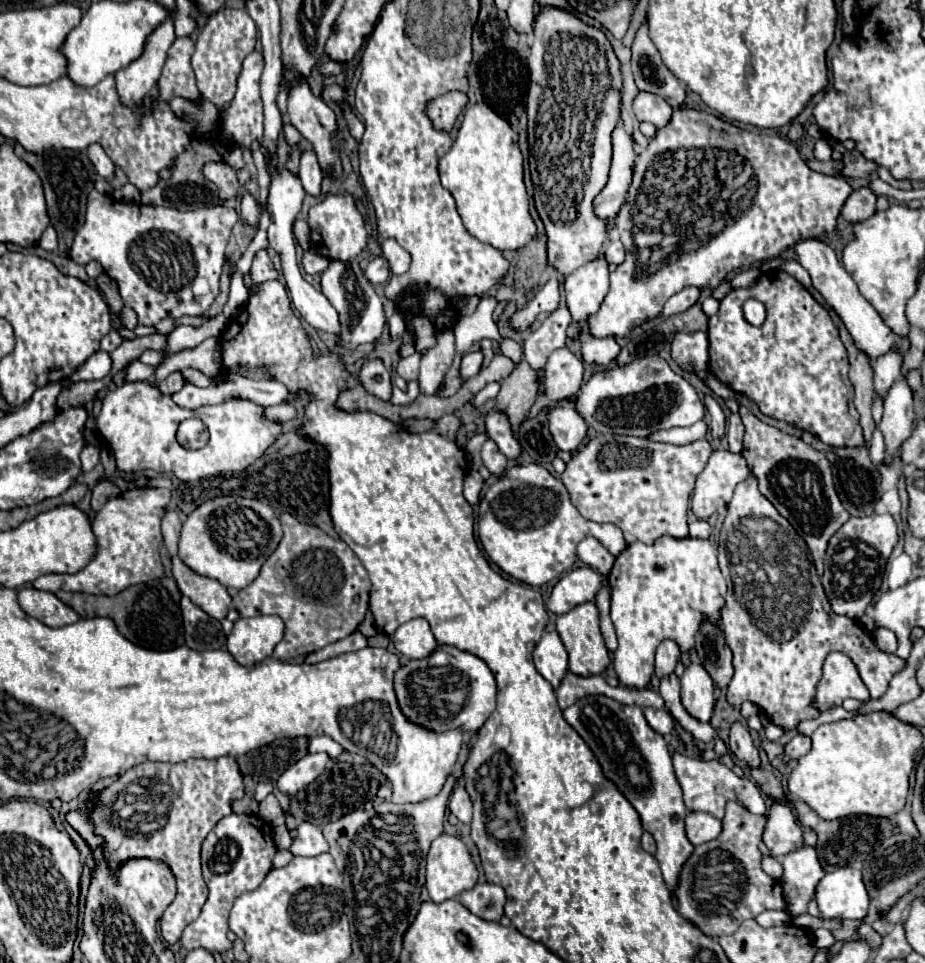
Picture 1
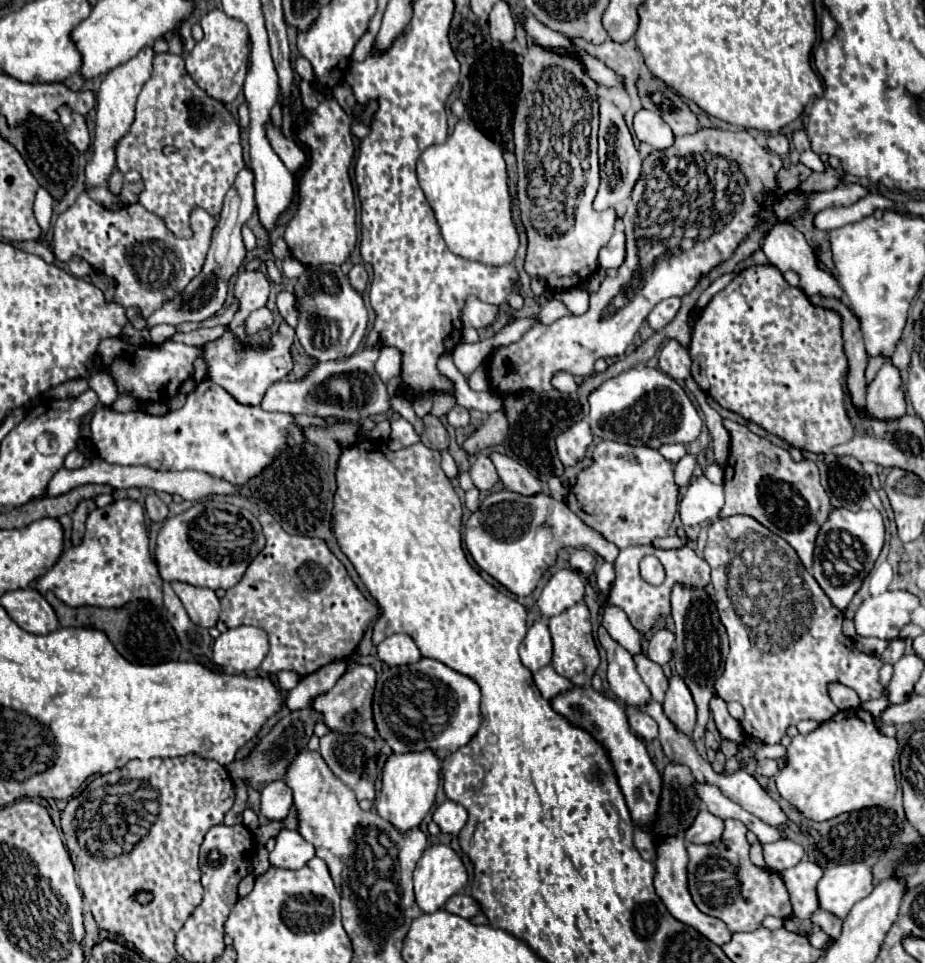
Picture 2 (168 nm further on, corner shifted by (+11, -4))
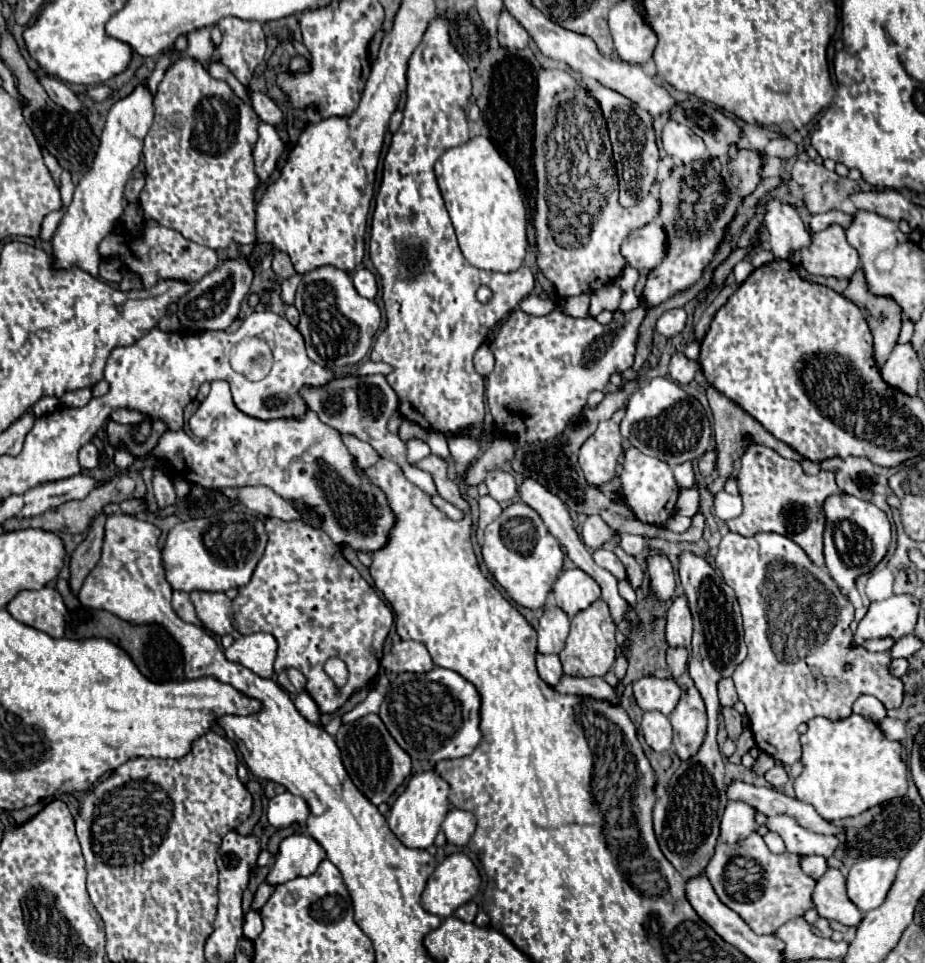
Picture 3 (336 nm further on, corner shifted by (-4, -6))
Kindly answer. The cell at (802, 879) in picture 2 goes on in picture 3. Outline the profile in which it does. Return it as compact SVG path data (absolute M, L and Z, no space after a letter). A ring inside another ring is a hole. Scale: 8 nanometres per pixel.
M829 868L821 880L817 880L813 902L821 918L837 920L849 928L857 928L863 920L863 912L847 898L843 874L837 868Z

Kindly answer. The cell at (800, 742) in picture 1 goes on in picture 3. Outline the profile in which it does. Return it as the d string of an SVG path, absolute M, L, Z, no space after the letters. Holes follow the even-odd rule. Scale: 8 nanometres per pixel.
M777 762L769 772L765 772L765 780L771 784L771 786L775 786L775 788L779 788L779 786L783 786L785 782L787 782L787 770L783 768L783 764L781 762Z

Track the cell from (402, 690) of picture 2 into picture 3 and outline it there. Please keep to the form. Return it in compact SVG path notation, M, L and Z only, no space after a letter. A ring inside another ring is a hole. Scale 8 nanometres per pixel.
M433 668L425 674L399 674L381 704L381 720L391 736L413 760L453 760L467 756L481 740L479 692L471 682L447 668Z

